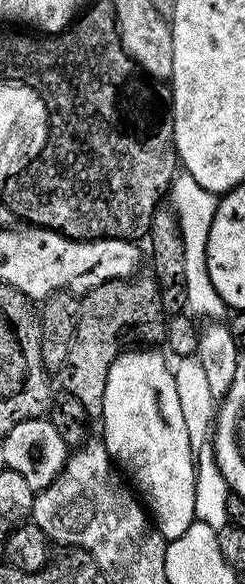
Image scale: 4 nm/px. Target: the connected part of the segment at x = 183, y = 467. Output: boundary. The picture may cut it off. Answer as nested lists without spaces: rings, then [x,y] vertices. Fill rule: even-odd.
[[[126,349],[110,365],[100,419],[104,421],[102,442],[108,455],[147,494],[144,499],[156,529],[167,542],[172,542],[196,521],[195,454],[187,436],[173,368],[156,350]]]

